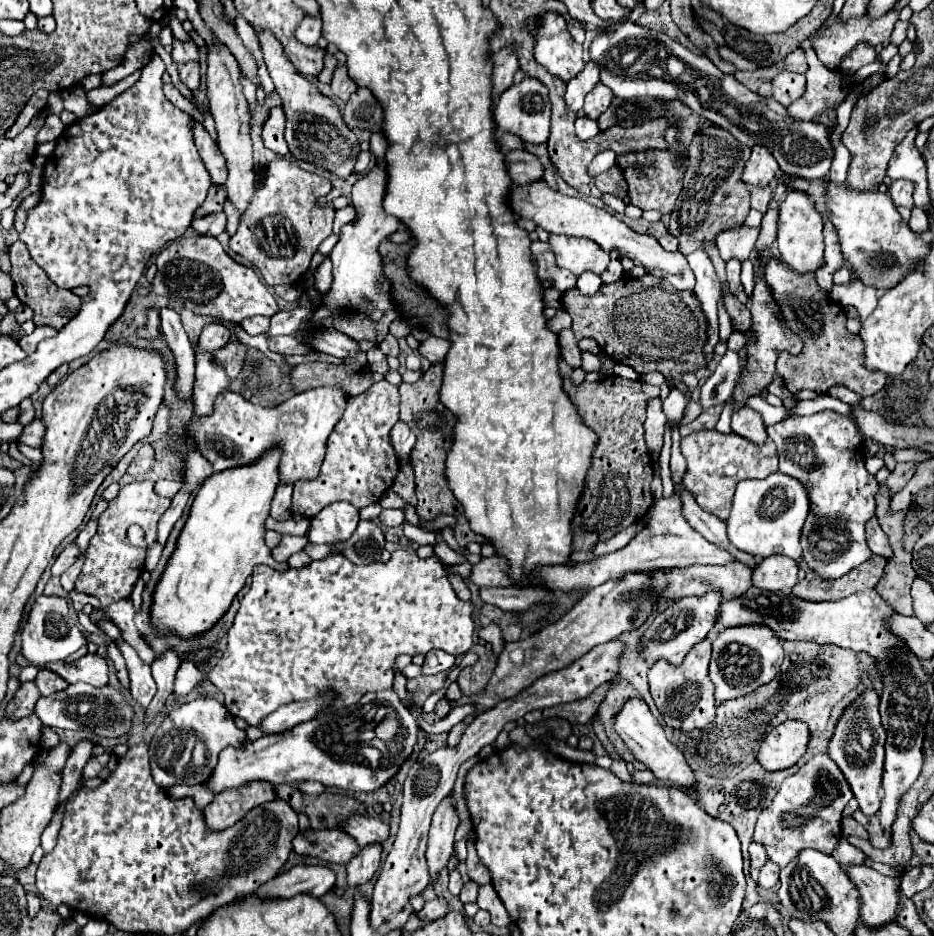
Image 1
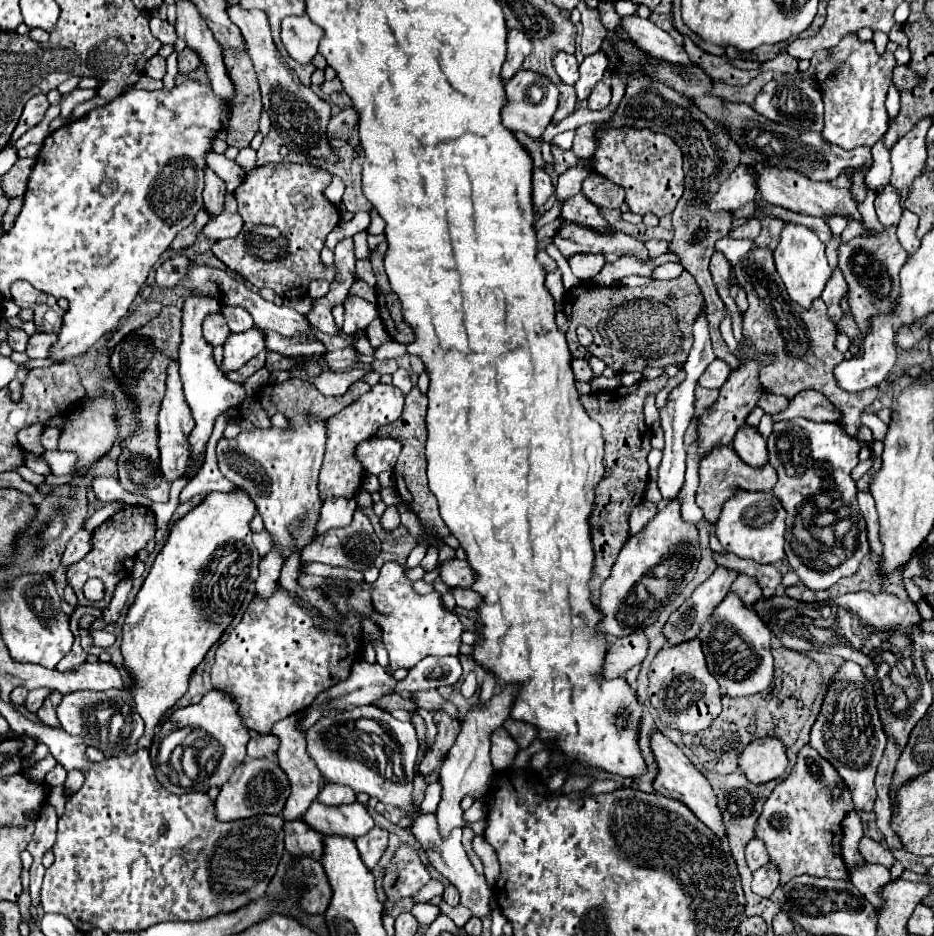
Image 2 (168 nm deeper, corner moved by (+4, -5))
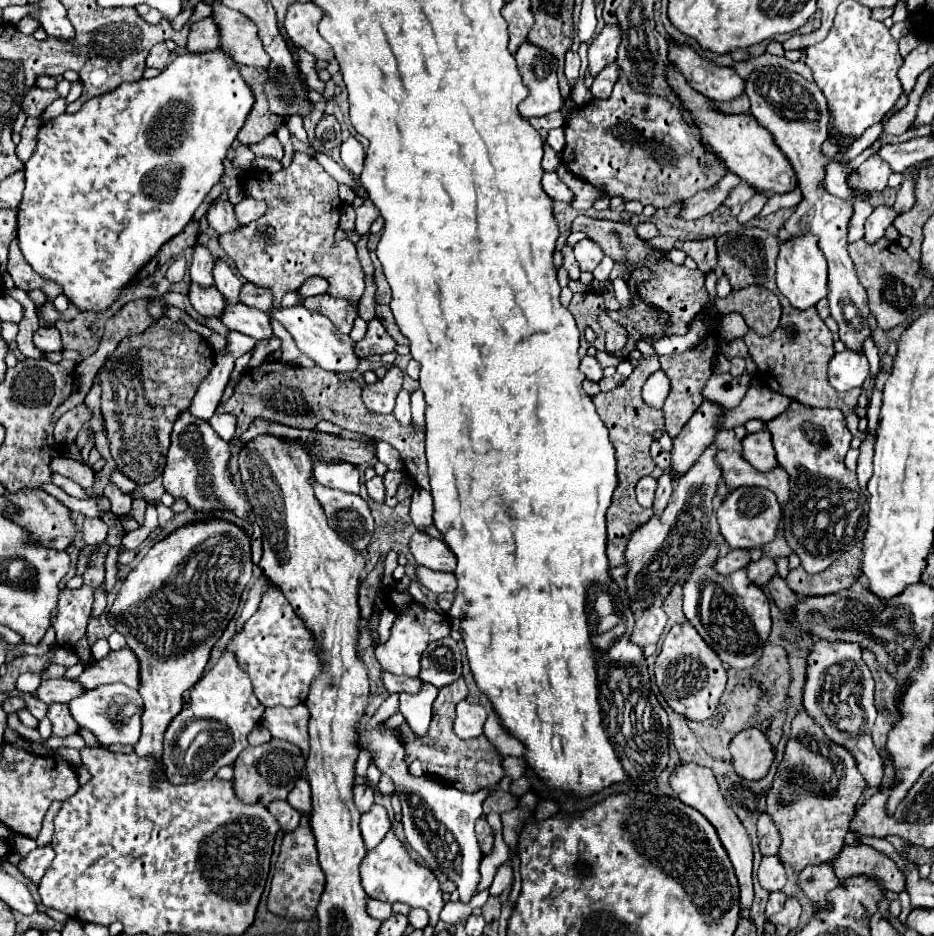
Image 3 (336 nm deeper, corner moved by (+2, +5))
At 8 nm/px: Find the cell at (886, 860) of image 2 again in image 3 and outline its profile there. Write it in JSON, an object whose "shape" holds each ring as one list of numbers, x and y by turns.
{"shape":[[844,846,842,854,832,862,838,878,850,878,854,874,868,874,884,884,886,890,902,892,904,890,904,874,896,868,896,864,884,856,882,852,870,846]]}

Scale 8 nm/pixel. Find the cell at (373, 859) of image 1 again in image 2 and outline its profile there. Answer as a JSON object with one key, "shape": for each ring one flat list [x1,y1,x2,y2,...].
{"shape":[[374,826,372,832,368,832,366,836,356,840,356,848,358,848,360,858,366,864,366,868,372,868,378,864,380,856,384,854,386,842,388,842,388,832,378,826]]}

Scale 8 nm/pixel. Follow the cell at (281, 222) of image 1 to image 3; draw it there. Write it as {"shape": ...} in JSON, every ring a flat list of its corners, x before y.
{"shape":[[294,152,292,164,286,170,276,174,262,170,244,174,242,188,248,196,266,200,268,210,262,218,242,226,238,232,222,234,220,244,248,282,272,292,272,308,280,308,282,296,298,290,310,276,322,276,328,280,330,296,348,298,358,306,364,292,364,272,356,256,356,246,350,240,334,240,340,220,338,182,316,158,306,152]]}

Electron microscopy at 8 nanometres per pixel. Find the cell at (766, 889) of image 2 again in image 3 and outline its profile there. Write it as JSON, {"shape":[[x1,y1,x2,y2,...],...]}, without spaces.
{"shape":[[764,856,758,868,758,882,764,890,782,890,786,884,786,870,778,856]]}

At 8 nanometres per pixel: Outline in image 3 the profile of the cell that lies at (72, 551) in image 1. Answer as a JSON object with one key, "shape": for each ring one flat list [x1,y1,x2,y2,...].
{"shape":[[86,518,82,526,82,536,86,544,100,544,108,535,108,526,100,518]]}

